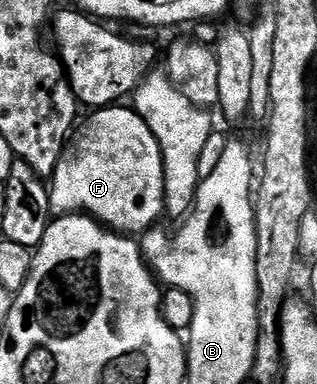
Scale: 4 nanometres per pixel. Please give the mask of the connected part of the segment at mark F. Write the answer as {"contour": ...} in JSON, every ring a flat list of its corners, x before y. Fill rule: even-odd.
{"contour":[[117,103,107,109,95,110,91,114,92,118,85,125,83,122,64,146,56,170,51,175,48,190,53,218,87,215,121,235,144,235,159,222,156,221,159,217,165,216,164,164,158,139,154,139,154,131,146,127,135,108,124,107]]}

